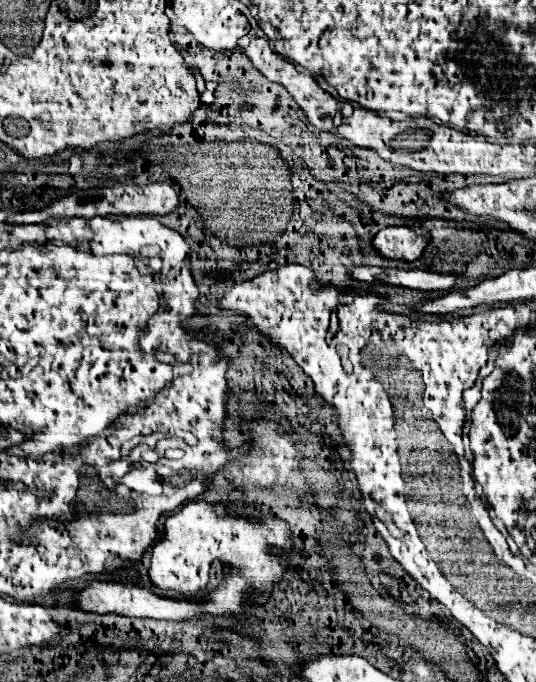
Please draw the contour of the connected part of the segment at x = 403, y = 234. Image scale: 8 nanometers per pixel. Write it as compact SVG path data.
M393 226L393 228L379 230L371 244L387 260L413 262L421 256L427 242L429 242L429 236L417 236L411 232L409 226Z

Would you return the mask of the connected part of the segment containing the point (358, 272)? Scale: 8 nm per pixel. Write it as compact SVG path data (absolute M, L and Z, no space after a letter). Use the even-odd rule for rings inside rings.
M359 266L359 268L353 268L351 272L351 278L353 280L359 280L359 282L373 282L373 268L371 266Z

